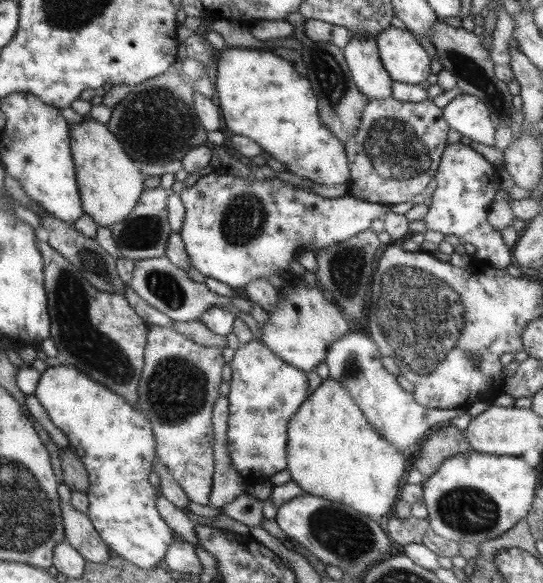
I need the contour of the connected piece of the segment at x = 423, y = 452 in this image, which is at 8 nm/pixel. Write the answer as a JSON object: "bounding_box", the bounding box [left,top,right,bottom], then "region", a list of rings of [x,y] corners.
{"bounding_box":[413,425,470,478],"region":[[[450,425],[430,434],[428,440],[420,446],[413,468],[426,478],[445,458],[470,451],[470,445],[462,432]]]}

